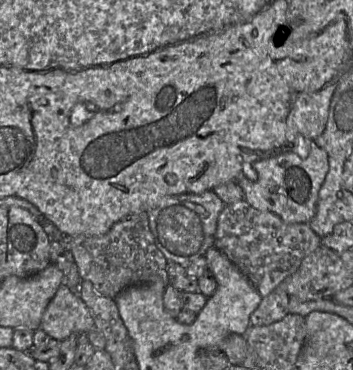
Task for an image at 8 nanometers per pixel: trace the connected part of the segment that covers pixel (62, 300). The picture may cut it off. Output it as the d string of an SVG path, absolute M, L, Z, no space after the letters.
M61 283L42 315L40 328L50 338L62 341L96 329L96 326L79 294Z

